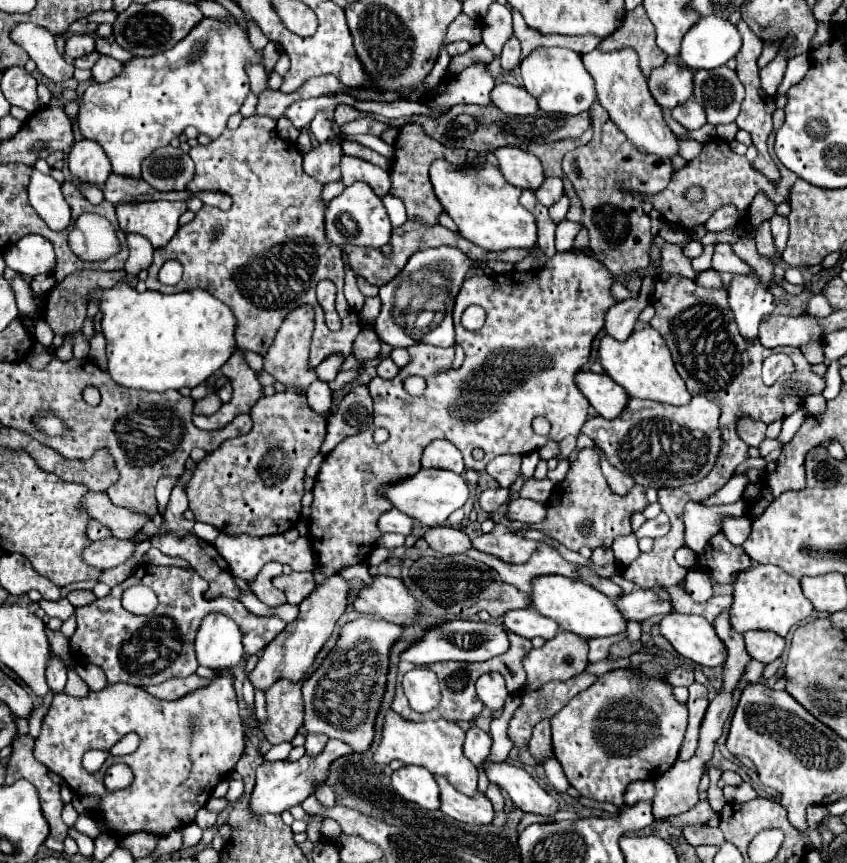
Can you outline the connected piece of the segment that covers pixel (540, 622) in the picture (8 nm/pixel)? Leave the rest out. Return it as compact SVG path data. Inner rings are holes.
M524 608L524 610L512 610L508 614L504 614L504 626L524 638L544 638L544 640L552 640L560 628L554 620L538 614L538 610L534 608Z

